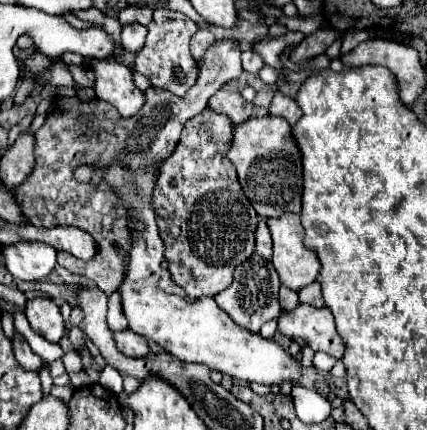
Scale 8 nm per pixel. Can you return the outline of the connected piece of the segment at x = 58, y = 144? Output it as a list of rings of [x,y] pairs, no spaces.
[[[216,40],[214,46],[204,54],[198,82],[186,92],[186,96],[176,98],[168,90],[148,88],[144,92],[144,106],[138,114],[122,118],[114,106],[108,102],[92,100],[80,102],[78,98],[56,98],[54,110],[48,114],[44,126],[36,132],[36,168],[28,182],[22,182],[18,190],[18,202],[30,224],[42,228],[54,226],[76,226],[88,232],[98,242],[98,254],[90,262],[82,262],[70,254],[58,252],[58,264],[74,274],[82,274],[96,282],[96,286],[106,294],[114,294],[122,284],[124,276],[124,254],[130,250],[130,234],[126,228],[126,210],[104,182],[100,186],[80,184],[74,180],[72,170],[78,164],[102,164],[108,166],[112,160],[122,160],[132,168],[142,168],[148,162],[166,160],[178,144],[180,130],[186,120],[194,118],[208,106],[210,96],[214,96],[224,82],[240,78],[240,48],[234,40]]]

